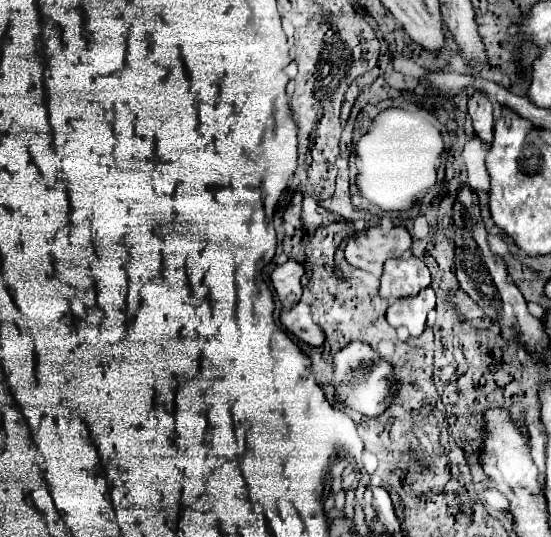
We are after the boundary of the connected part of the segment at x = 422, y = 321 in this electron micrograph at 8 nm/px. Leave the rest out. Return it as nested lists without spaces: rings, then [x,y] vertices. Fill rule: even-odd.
[[[432,287],[422,289],[416,297],[398,299],[392,303],[386,311],[386,319],[392,327],[406,327],[412,337],[422,335],[426,327],[426,315],[430,309],[434,309],[434,291]]]

